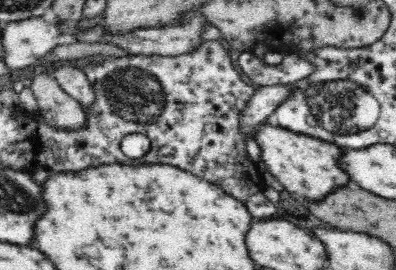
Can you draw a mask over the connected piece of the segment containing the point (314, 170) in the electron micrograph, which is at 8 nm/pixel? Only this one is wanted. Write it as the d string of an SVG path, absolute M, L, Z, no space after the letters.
M274 123L261 126L254 139L262 147L262 160L267 170L283 184L288 192L300 196L302 200L320 202L334 190L344 188L352 182L340 164L344 150L338 148L338 145L333 142L291 133L288 129Z

